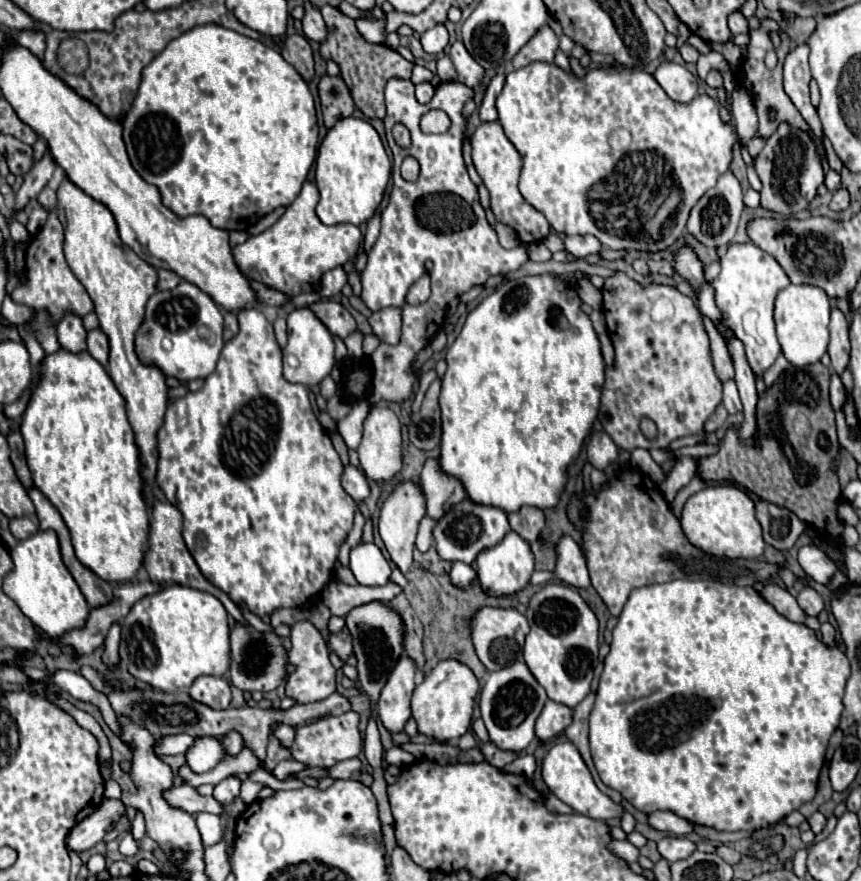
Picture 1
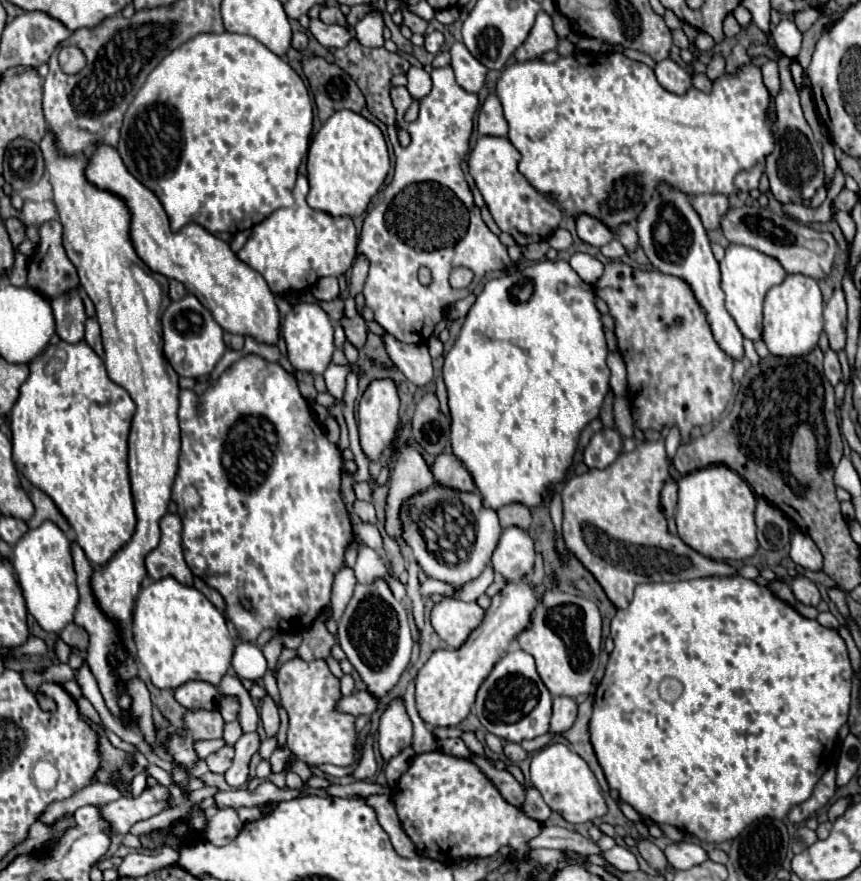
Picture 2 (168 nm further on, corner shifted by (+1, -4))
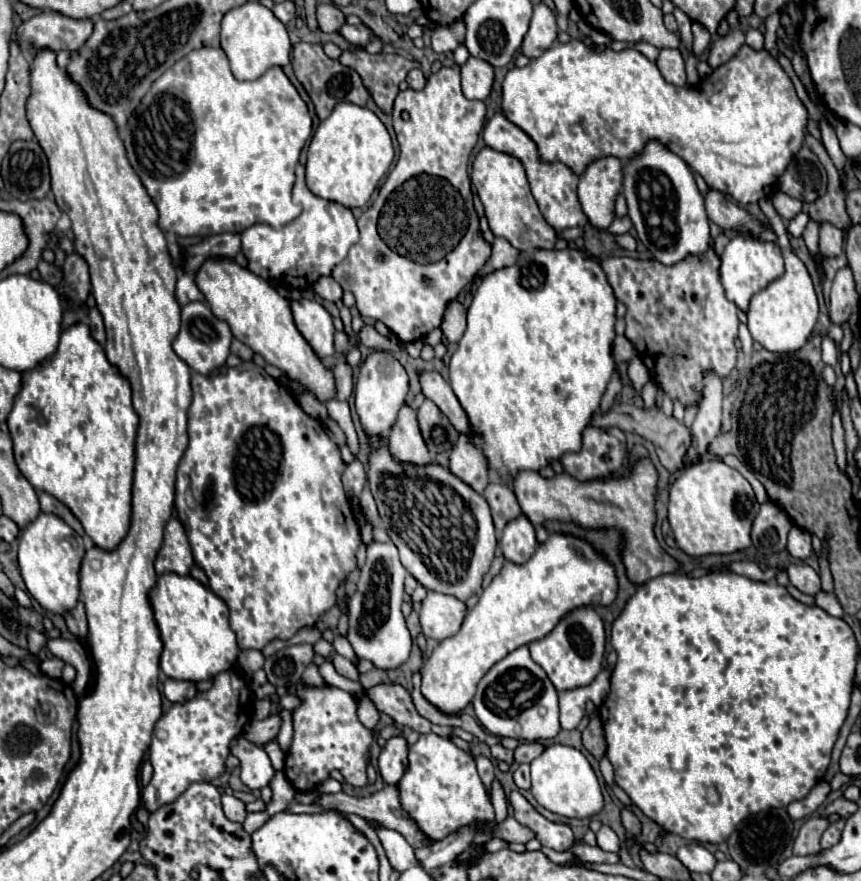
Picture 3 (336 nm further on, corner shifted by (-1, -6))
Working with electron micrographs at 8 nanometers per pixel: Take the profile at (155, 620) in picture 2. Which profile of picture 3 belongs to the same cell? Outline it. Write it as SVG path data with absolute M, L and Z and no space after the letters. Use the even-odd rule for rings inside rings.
M163 574L149 594L155 624L163 640L161 670L167 678L201 682L211 680L219 672L235 666L239 648L233 630L229 628L229 608L209 588L191 576Z

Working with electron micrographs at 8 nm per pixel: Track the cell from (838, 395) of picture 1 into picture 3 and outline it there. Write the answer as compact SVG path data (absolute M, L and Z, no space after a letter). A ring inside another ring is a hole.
M825 338L821 348L823 348L823 362L829 366L835 366L839 362L839 350L837 350L835 342L831 338Z

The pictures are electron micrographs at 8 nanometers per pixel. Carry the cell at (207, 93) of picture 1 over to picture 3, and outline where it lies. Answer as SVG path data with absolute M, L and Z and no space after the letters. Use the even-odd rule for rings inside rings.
M203 46L177 60L151 84L121 130L121 140L135 174L159 210L159 228L173 236L213 236L243 232L257 222L281 228L299 216L299 206L291 204L291 190L295 166L311 134L309 108L283 68L273 66L257 80L237 80L221 46Z

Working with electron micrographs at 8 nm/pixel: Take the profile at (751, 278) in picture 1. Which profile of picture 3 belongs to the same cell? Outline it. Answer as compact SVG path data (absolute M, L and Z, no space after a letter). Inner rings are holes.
M735 236L723 256L721 256L721 284L725 288L725 294L731 302L737 304L743 312L747 312L747 304L751 304L751 296L755 292L761 292L771 284L771 280L777 280L785 272L785 262L781 256L781 248L773 242L761 242L751 236Z

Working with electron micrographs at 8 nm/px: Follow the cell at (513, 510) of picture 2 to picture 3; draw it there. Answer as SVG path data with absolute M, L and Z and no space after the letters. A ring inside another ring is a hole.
M491 482L485 488L483 496L491 508L491 514L495 516L493 520L495 520L497 534L501 534L507 522L521 516L521 508L519 508L519 502L515 500L515 492L511 492L511 486L501 482Z

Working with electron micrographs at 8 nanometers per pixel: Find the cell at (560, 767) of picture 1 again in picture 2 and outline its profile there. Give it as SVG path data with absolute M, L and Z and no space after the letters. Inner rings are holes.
M561 742L549 744L531 756L531 784L541 792L545 804L559 812L567 822L591 822L607 812L595 774L577 752Z

